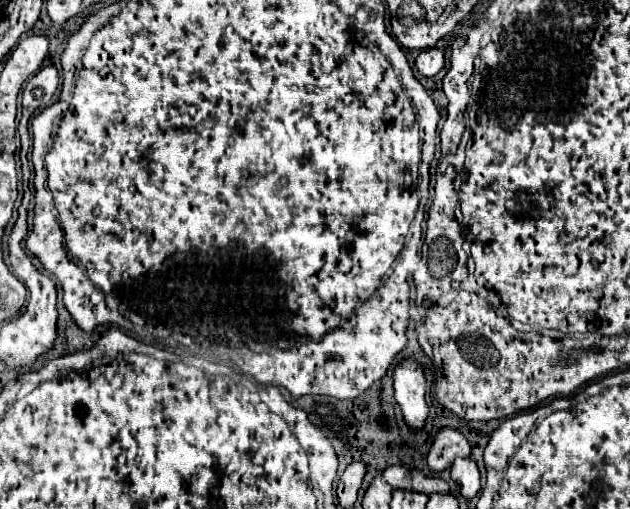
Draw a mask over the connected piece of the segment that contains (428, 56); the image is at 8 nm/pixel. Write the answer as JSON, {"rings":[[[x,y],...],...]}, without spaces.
{"rings":[[[430,48],[430,50],[422,50],[416,58],[416,68],[418,72],[422,72],[424,76],[434,76],[444,68],[444,54],[438,48]]]}

